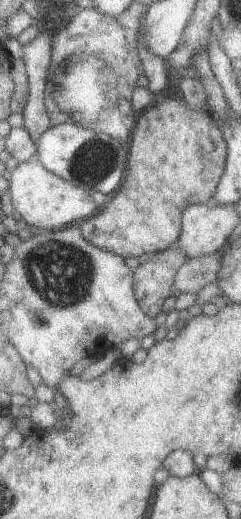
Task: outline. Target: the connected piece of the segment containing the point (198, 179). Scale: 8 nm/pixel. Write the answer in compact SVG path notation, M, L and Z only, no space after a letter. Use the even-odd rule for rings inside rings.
M157 97L153 104L147 109L144 109L140 114L136 116L135 123L131 128L129 137L126 142L126 166L123 174L123 179L119 183L119 187L109 195L107 200L98 208L95 215L87 217L87 219L81 219L78 221L78 229L80 230L83 239L86 239L93 247L97 249L103 249L113 253L113 255L119 255L119 257L139 257L139 255L149 255L157 251L161 251L169 246L177 239L179 232L181 231L180 217L182 211L191 204L212 202L213 194L215 193L215 186L223 173L223 166L225 165L225 141L223 141L222 133L220 132L218 119L206 112L193 111L190 107L187 107L183 101L160 98Z

